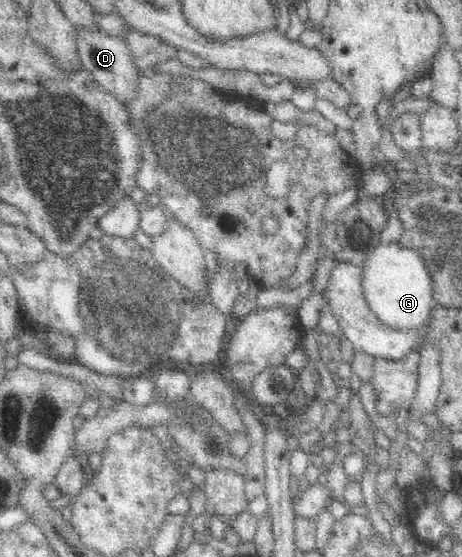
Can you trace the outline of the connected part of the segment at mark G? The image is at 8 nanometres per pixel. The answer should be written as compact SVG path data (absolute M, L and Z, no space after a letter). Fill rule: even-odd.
M379 243L370 250L361 265L361 288L372 315L394 331L422 331L434 306L431 298L431 275L418 251L400 243Z

